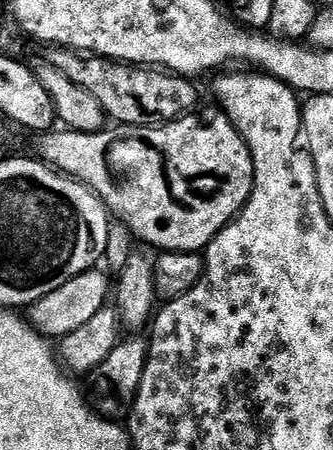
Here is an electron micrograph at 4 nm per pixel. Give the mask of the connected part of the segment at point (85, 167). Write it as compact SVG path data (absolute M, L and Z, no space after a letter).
M203 111L184 114L174 123L157 127L130 128L111 147L106 133L87 134L72 129L52 129L40 134L38 158L72 178L92 187L116 220L124 219L139 239L163 253L177 251L202 252L228 227L251 198L251 186L255 184L255 170L251 151L243 140L243 134L226 111Z

